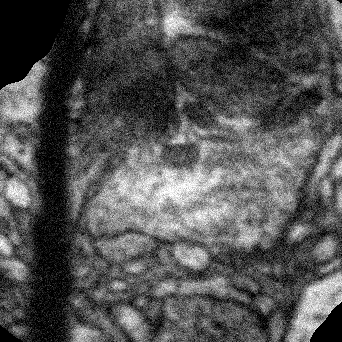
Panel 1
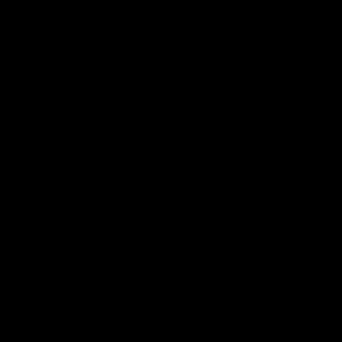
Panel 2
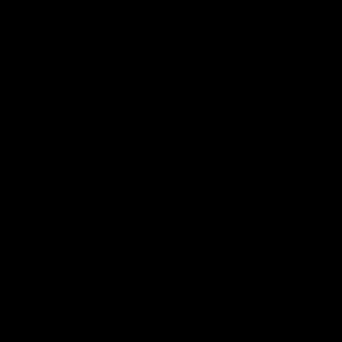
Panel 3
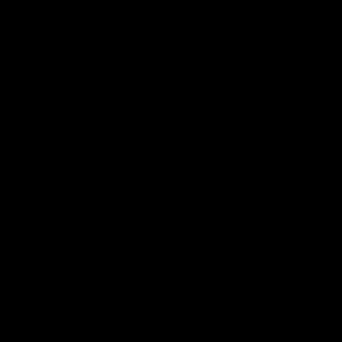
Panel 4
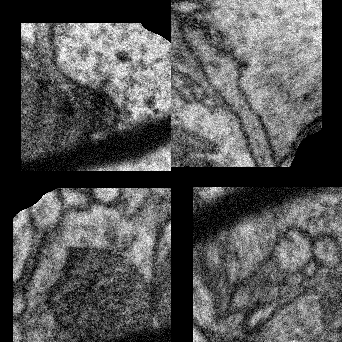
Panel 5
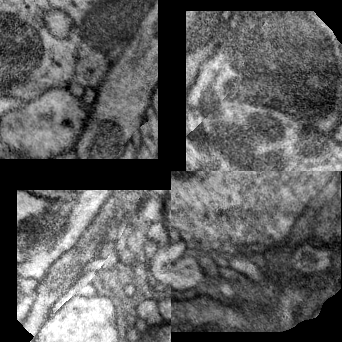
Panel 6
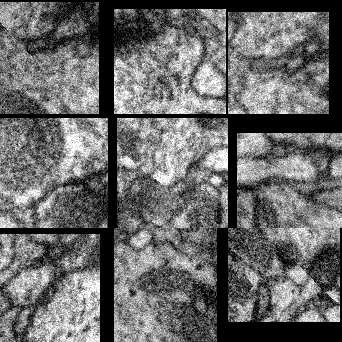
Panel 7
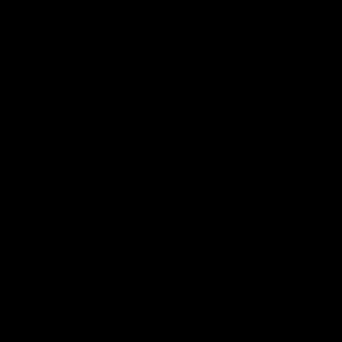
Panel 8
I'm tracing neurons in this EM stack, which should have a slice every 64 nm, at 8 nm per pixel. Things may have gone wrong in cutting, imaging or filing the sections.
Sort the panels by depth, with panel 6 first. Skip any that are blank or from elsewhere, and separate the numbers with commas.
6, 1, 5, 7

